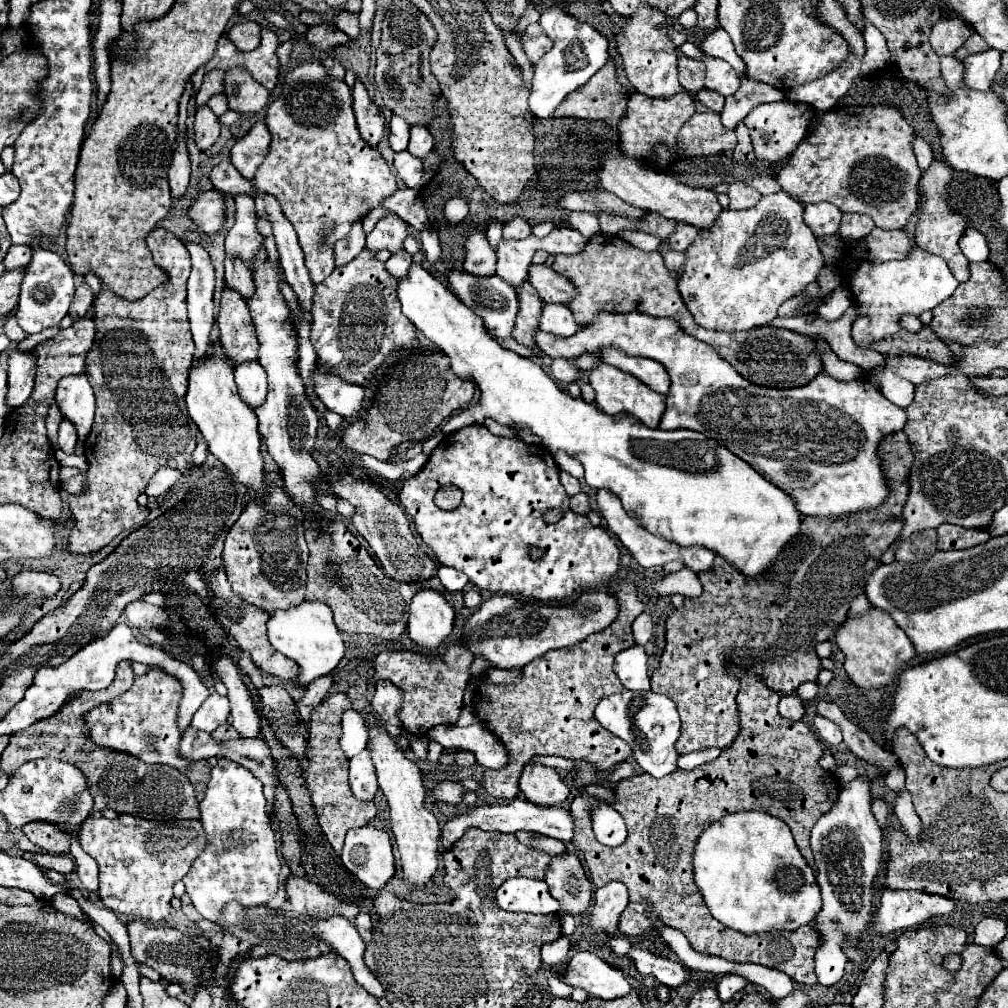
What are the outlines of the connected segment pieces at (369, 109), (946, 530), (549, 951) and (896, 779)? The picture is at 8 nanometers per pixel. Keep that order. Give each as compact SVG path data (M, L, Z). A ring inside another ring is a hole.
M359 80L355 82L355 88L353 88L353 112L357 116L357 126L359 126L361 138L369 146L377 146L385 134L385 116L371 102L365 86Z
M943 524L937 528L939 536L939 548L941 550L951 550L951 548L971 548L977 544L987 542L991 536L985 530L971 530L963 526L953 526L953 524Z
M563 936L563 938L559 938L559 940L551 942L551 944L545 944L543 946L543 964L551 966L551 968L557 966L567 956L569 948L571 948L571 944L569 944L567 936Z
M901 766L894 768L885 775L885 783L893 792L905 790L905 773Z

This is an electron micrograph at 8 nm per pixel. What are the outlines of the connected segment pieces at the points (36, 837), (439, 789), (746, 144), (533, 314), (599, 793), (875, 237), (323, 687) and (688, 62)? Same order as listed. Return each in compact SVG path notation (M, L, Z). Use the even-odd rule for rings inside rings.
M31 822L23 826L23 834L49 854L69 856L69 832L61 826L55 826L53 822Z
M445 780L441 784L437 784L433 790L431 790L433 798L435 800L445 800L445 802L453 802L453 804L459 804L463 800L463 794L465 794L465 786L461 782L453 782L453 780Z
M743 120L737 124L735 134L737 134L737 148L733 150L733 158L735 158L735 160L741 160L741 162L751 162L751 160L755 160L753 144L751 144L751 138L749 138L749 130L747 130L747 126L743 124Z
M525 282L519 292L519 318L515 322L515 340L527 348L539 348L535 342L535 332L539 328L539 318L541 318L541 308L543 302L539 300L537 290L531 286L531 282Z
M591 784L585 787L585 791L591 795L605 799L608 802L613 802L615 800L614 792L611 788Z
M875 228L867 236L867 246L869 246L871 262L885 262L885 260L895 260L895 258L907 258L915 242L905 230Z
M327 674L327 676L321 676L321 678L315 678L309 686L307 686L307 692L303 696L303 700L299 702L299 714L303 718L305 724L309 724L309 718L311 718L311 710L315 706L319 706L325 696L329 694L329 688L333 686L333 678Z
M679 56L679 82L681 86L689 92L689 94L695 94L697 90L705 88L703 84L703 78L705 78L705 64L701 60L695 60L695 58L687 58L687 56Z

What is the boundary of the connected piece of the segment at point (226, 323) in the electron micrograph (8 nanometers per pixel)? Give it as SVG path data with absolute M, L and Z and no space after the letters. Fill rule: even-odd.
M229 288L221 296L217 326L221 330L221 346L233 366L259 360L259 340L247 302Z

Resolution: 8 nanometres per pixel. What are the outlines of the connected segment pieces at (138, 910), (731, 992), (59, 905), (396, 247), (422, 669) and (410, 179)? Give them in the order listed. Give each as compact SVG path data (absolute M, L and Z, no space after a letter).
M123 814L115 820L107 820L103 816L95 816L83 822L79 832L81 848L93 856L99 864L99 896L103 904L117 912L131 916L133 920L145 920L159 924L169 918L171 912L171 898L173 898L173 884L179 882L191 868L193 860L207 848L207 836L203 830L201 820L179 820L179 822L147 822L129 814Z
M727 974L719 980L717 984L717 992L719 992L719 1000L721 1002L729 1002L739 990L743 990L747 986L747 980L745 978L739 978L735 974Z
M57 893L50 899L50 902L57 910L67 915L71 915L73 918L77 918L77 920L86 922L79 904L70 895Z
M387 214L385 218L381 218L373 232L367 234L367 250L389 250L391 254L397 254L403 250L403 242L407 238L409 230L407 230L407 224L395 216L395 214Z
M449 642L449 648L441 654L423 656L409 650L381 652L375 658L375 678L391 680L405 692L401 706L403 728L415 736L425 736L437 724L455 724L463 708L463 692L471 678L469 670L473 654L461 642Z
M397 152L395 154L395 170L399 174L399 178L409 186L409 188L417 188L421 174L423 174L423 162L415 156L411 156L409 152Z

